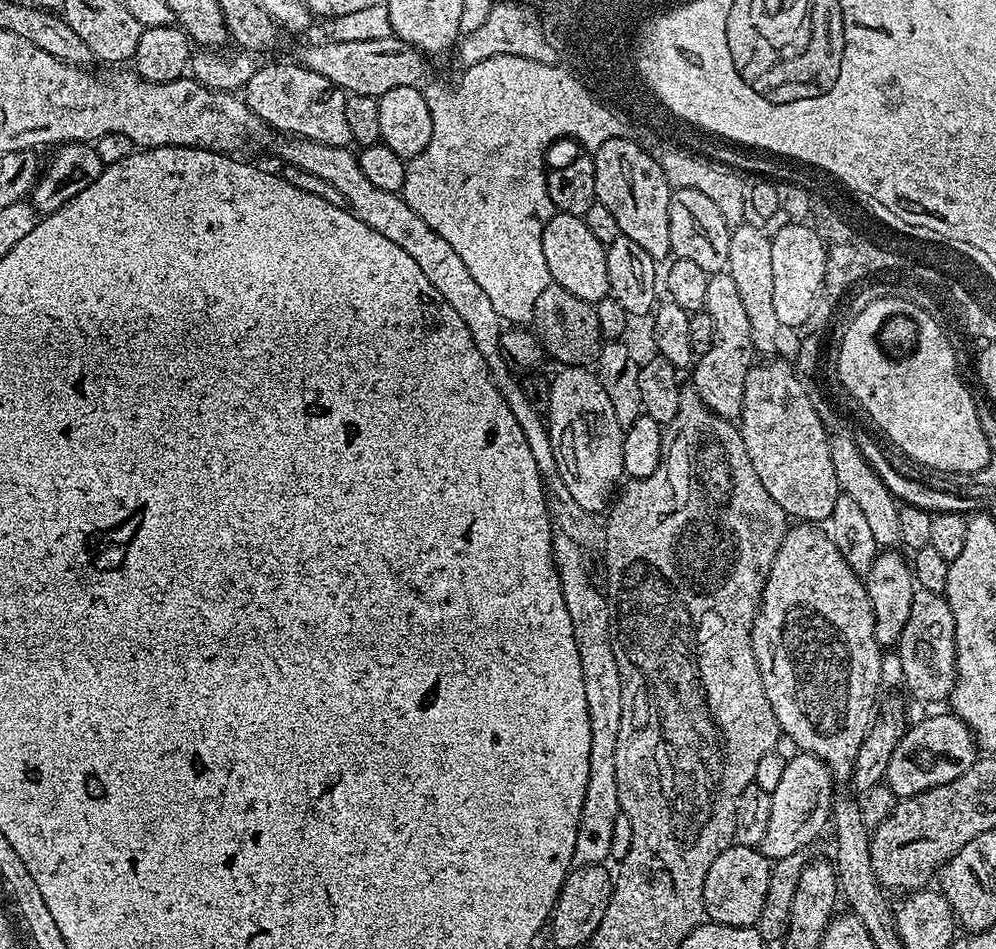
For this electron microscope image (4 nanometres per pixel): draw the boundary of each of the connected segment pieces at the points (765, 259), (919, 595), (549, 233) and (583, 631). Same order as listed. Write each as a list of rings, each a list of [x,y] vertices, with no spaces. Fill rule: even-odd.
[[[745,222],[735,225],[730,231],[730,254],[728,255],[728,276],[734,278],[734,286],[742,298],[746,318],[750,322],[752,347],[757,353],[772,354],[776,339],[782,335],[778,314],[774,310],[774,269],[772,267],[770,246],[771,235],[759,228],[759,223]]]
[[[917,587],[914,602],[910,602],[910,614],[906,626],[902,626],[898,651],[900,651],[900,672],[904,675],[904,684],[914,699],[921,700],[924,704],[932,704],[935,700],[947,701],[951,697],[952,687],[956,681],[956,643],[954,614],[950,610],[947,596],[934,590]]]
[[[556,212],[542,230],[542,254],[546,254],[546,266],[552,275],[552,283],[570,290],[577,298],[596,305],[603,296],[609,295],[606,274],[606,246],[590,234],[584,217]]]
[[[560,530],[552,536],[552,561],[558,571],[562,598],[569,611],[574,629],[575,645],[585,683],[586,706],[590,715],[590,771],[579,818],[578,837],[575,838],[575,867],[605,863],[610,858],[610,845],[614,833],[614,820],[620,811],[618,786],[615,777],[615,753],[618,729],[621,726],[621,678],[611,642],[611,609],[607,597],[596,591],[584,562],[583,547]]]

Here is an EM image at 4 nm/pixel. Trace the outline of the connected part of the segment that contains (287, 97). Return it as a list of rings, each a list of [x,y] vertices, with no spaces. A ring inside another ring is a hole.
[[[299,62],[257,67],[242,89],[242,99],[250,111],[258,114],[258,118],[277,133],[340,148],[348,148],[353,143],[346,122],[345,95],[344,89],[322,78],[322,74],[314,74],[314,70],[302,67]]]

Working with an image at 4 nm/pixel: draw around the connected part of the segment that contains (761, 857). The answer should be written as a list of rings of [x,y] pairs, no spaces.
[[[733,843],[731,848],[722,850],[710,870],[706,874],[706,886],[704,887],[704,910],[707,919],[714,924],[725,924],[726,926],[738,926],[739,928],[750,928],[756,925],[762,914],[762,906],[766,903],[766,886],[770,886],[770,874],[772,864],[767,856],[760,851],[759,847],[748,847],[746,845]]]

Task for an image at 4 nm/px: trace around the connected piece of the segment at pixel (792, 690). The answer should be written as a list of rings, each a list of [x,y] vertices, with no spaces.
[[[796,522],[784,533],[778,546],[778,554],[770,566],[770,574],[766,578],[764,593],[760,599],[760,610],[754,618],[752,627],[752,645],[754,658],[758,662],[758,670],[762,674],[762,686],[766,690],[766,698],[770,698],[770,706],[774,706],[774,718],[778,718],[781,733],[788,736],[797,745],[799,751],[814,754],[830,770],[833,781],[837,785],[847,785],[852,778],[854,762],[864,739],[868,737],[868,729],[874,723],[874,709],[877,707],[876,695],[880,692],[880,679],[884,676],[884,660],[878,638],[874,638],[874,610],[870,606],[868,591],[864,588],[864,580],[838,554],[838,546],[828,536],[823,527],[812,522]]]

